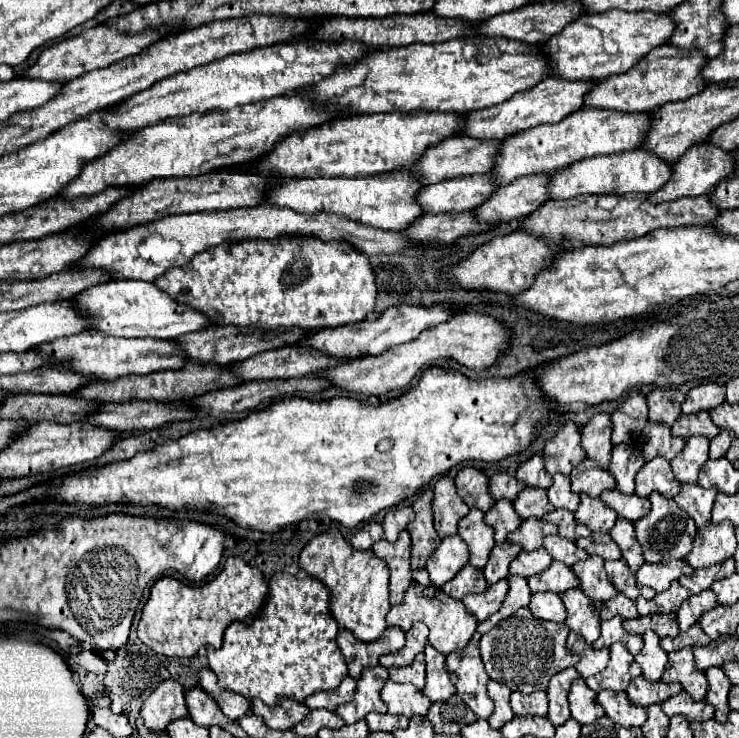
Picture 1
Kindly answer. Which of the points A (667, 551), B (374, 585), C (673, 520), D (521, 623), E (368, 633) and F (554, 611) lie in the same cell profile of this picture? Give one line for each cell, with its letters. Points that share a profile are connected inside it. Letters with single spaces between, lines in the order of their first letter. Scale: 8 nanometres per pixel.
A C
B E
D
F

